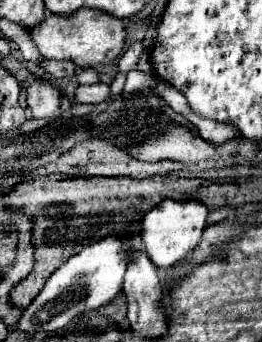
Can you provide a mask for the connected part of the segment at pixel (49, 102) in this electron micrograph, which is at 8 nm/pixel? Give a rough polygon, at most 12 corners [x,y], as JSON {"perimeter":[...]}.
{"perimeter":[[24,85],[34,119],[58,121],[60,95],[50,85]]}

